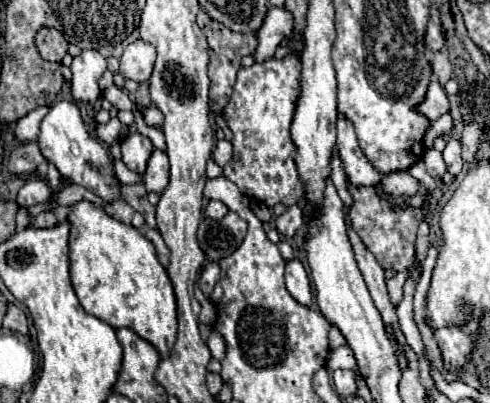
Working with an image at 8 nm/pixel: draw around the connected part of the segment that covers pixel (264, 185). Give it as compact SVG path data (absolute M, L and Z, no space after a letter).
M286 54L284 58L268 58L262 64L242 66L232 90L232 96L222 110L222 118L232 130L234 156L224 166L224 176L232 180L242 194L254 198L268 208L278 202L284 206L298 204L304 198L304 184L294 164L294 142L290 140L290 124L294 102L298 98L300 56Z

